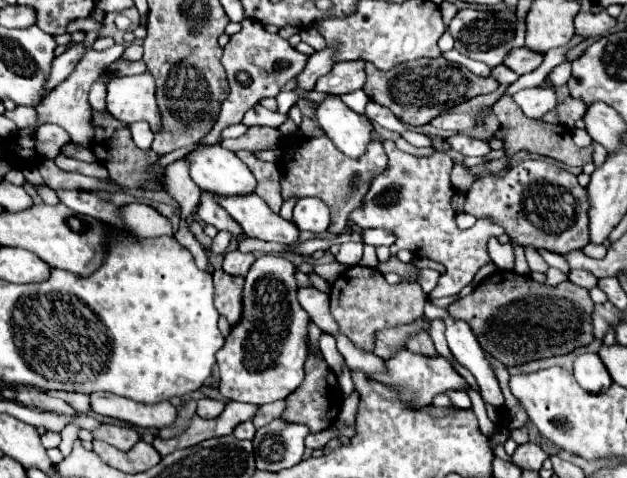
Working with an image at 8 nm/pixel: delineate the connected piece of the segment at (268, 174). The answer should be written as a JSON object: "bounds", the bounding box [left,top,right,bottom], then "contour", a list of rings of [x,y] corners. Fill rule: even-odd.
{"bounds":[236,150,282,212],"contour":[[[240,150],[236,152],[236,156],[250,168],[250,172],[254,174],[258,186],[256,186],[256,194],[274,210],[280,212],[282,206],[282,188],[280,188],[280,172],[278,172],[278,164],[272,162],[264,162],[260,158],[256,158],[254,154]]]}

